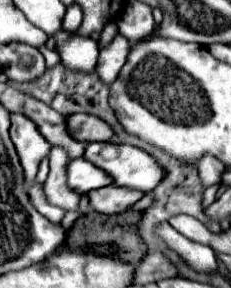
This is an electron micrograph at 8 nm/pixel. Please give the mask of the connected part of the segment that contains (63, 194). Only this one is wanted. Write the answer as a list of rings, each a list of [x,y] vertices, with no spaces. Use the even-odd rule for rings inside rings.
[[[52,147],[48,157],[50,157],[50,173],[46,183],[42,185],[48,203],[64,211],[78,211],[80,195],[70,191],[68,185],[64,183],[64,163],[68,163],[68,155],[60,147]]]

